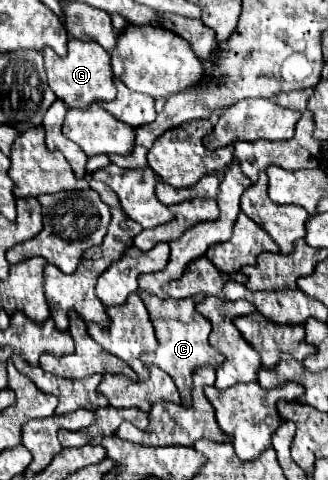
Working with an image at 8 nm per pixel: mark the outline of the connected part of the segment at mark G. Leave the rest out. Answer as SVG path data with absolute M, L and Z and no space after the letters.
M71 38L67 48L69 48L69 54L65 58L57 56L51 48L43 48L47 80L55 96L71 108L83 108L97 100L113 100L117 94L117 88L113 84L111 56L97 42L83 42L83 40Z

